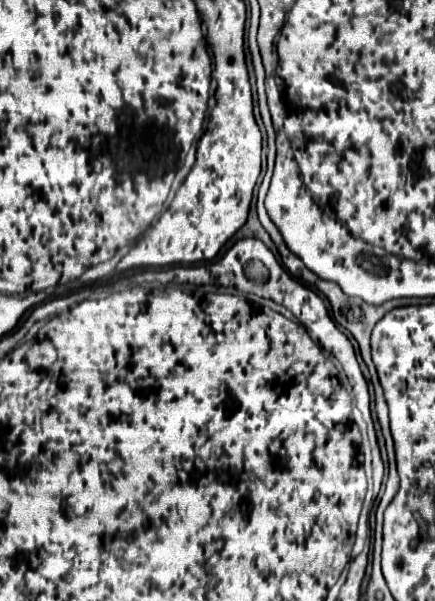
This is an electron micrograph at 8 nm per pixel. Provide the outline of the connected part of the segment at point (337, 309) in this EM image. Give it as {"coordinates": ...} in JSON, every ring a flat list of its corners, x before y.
{"coordinates":[[284,260,284,262,286,262,286,266,288,266,288,270,294,274,294,278,298,278,298,274,300,274,300,280,304,280,304,282,316,286,316,288,328,298,328,302,330,302,330,306,332,306,332,314,334,314,336,324,342,326,344,330,348,330,348,332,356,338,356,342,358,342,358,346,360,346,360,352,362,352,362,358,364,358,364,362,370,366,370,364,372,364,372,362,370,362,370,332,372,332,374,324,376,324,386,312,390,312,392,308,408,304,408,300,406,300,406,298,404,298,404,300,390,300,390,302,386,302,386,304,382,304,382,306,372,306,372,304,366,304,366,302,360,300,360,298,350,298,350,296,346,296,346,294,340,290,338,284,318,278,318,276,312,274,302,262,298,262,298,260]]}

